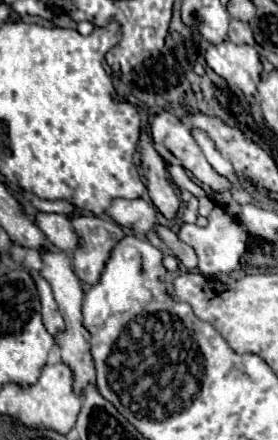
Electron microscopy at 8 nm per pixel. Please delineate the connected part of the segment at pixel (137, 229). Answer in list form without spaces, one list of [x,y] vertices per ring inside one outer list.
[[[114,199],[108,209],[108,215],[116,223],[120,223],[120,227],[128,227],[136,235],[146,235],[156,225],[156,209],[144,199]]]

